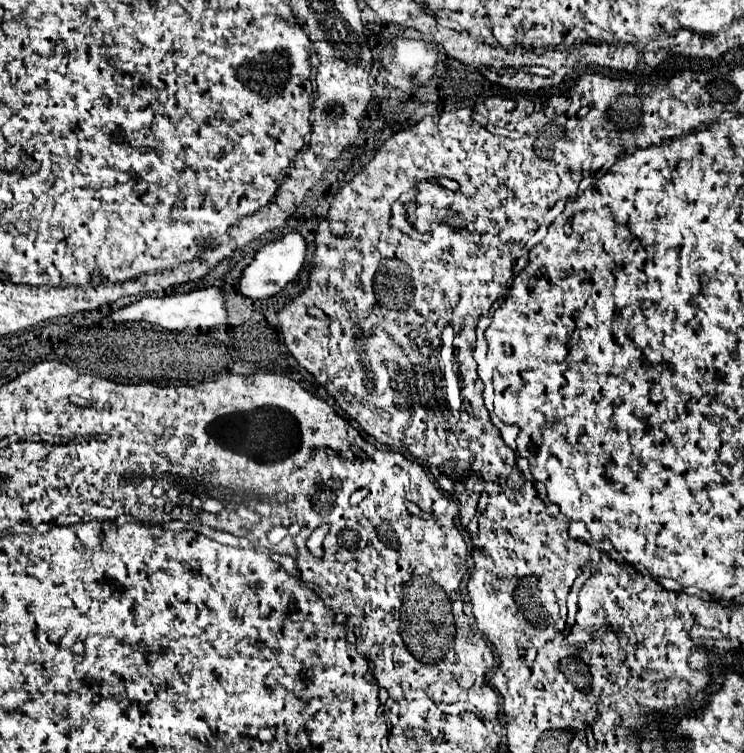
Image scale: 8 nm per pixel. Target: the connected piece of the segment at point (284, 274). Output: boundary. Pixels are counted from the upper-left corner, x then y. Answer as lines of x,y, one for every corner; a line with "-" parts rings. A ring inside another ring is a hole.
297,232
287,234
275,242
265,244
253,258
253,262
243,270
241,280
239,280
239,292
245,298
251,300
261,300
279,294
287,282
295,280
301,268
305,266
305,240

